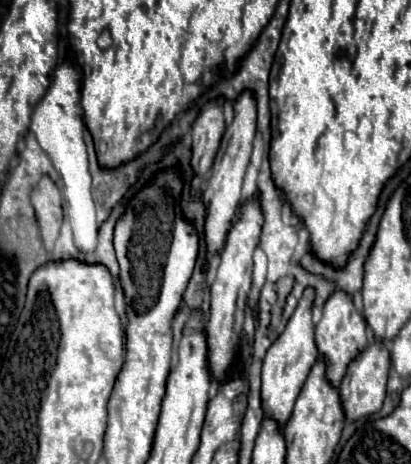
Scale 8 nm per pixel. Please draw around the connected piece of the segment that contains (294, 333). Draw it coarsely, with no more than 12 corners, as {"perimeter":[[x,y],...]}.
{"perimeter":[[307,287],[267,351],[263,409],[289,419],[319,357]]}

